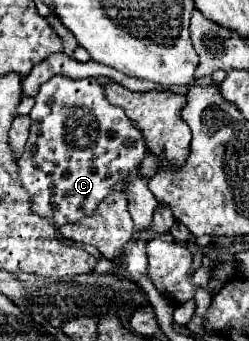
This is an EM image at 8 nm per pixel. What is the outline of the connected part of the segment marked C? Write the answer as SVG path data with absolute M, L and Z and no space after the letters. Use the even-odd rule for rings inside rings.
M64 75L52 77L40 87L36 105L30 111L30 119L30 137L26 141L22 157L18 159L18 175L24 183L24 189L32 195L32 211L36 211L36 215L44 219L50 219L56 229L66 223L76 223L78 219L84 219L84 215L92 215L92 211L96 211L96 207L108 197L108 193L112 193L114 185L122 183L128 173L134 171L140 161L150 155L142 131L126 117L122 107L108 103L102 85L92 77L78 81ZM70 117L76 119L74 129L68 125Z

